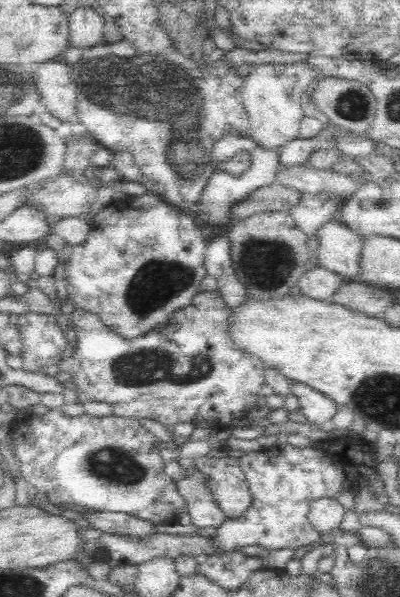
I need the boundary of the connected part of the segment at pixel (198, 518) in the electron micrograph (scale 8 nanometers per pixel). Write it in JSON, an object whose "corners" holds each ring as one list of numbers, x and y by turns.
{"corners":[[193,470,176,484,178,493,184,499,191,524,196,528,216,528,227,519,206,489,206,482,208,479,202,473]]}

